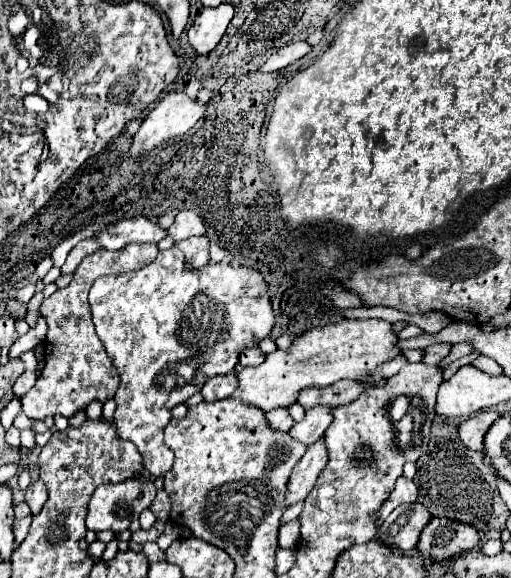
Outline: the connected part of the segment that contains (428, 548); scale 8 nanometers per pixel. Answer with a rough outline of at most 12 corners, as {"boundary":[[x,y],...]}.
{"boundary":[[433,518],[419,550],[435,562],[481,542],[473,524]]}

